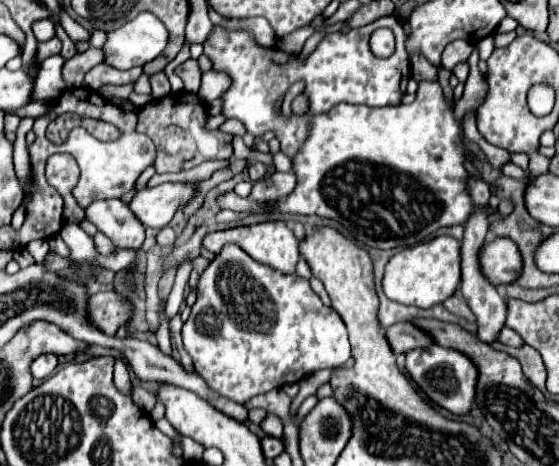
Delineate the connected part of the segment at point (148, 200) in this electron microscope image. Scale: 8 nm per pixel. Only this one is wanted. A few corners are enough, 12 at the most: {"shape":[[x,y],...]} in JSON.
{"shape":[[196,182],[142,188],[130,202],[148,228],[164,228],[198,192]]}

